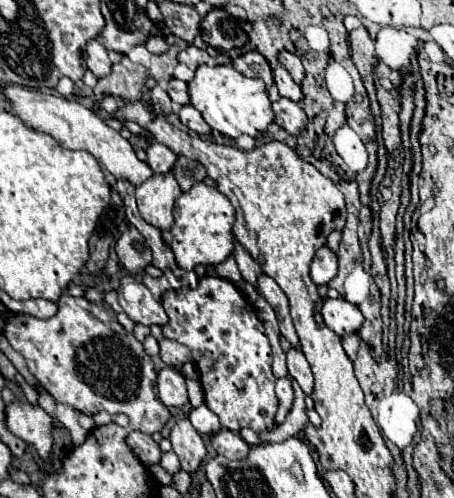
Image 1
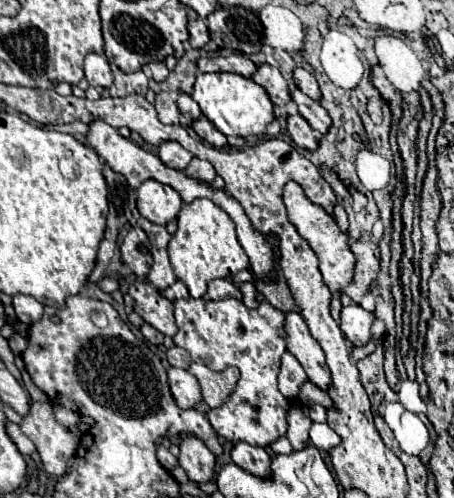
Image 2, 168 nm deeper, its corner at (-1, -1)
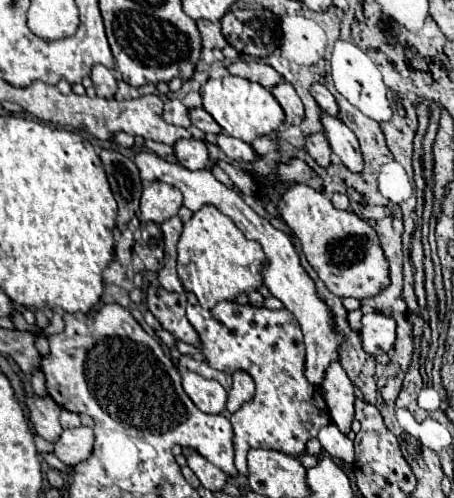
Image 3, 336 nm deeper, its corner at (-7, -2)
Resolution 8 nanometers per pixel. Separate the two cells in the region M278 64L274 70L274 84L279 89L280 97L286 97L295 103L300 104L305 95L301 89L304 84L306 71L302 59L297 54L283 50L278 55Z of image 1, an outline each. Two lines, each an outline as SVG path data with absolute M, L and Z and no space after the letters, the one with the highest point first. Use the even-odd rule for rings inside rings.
M283 50L278 55L278 61L278 64L282 65L282 67L286 69L295 83L298 83L299 86L304 84L306 71L304 69L300 56Z
M277 64L273 70L274 84L276 84L277 89L279 89L280 97L286 97L287 99L290 99L290 101L300 104L300 101L305 97L301 86L293 81L291 75L289 75L282 65Z

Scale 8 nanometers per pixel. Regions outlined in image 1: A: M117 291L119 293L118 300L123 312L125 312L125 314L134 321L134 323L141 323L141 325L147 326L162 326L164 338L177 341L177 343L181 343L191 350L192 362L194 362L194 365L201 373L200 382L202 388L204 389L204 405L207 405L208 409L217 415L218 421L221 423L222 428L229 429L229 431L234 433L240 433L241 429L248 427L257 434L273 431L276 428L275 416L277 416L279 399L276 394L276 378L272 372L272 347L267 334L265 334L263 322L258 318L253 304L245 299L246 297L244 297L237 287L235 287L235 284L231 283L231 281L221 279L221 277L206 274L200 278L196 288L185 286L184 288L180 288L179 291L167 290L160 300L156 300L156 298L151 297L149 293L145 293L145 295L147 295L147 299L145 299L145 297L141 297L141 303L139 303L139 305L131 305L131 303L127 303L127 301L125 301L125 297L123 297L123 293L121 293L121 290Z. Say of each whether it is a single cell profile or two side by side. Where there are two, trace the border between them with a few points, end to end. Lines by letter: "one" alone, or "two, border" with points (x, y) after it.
A: two, border (160, 300), (159, 302), (164, 313), (168, 317), (164, 326)

